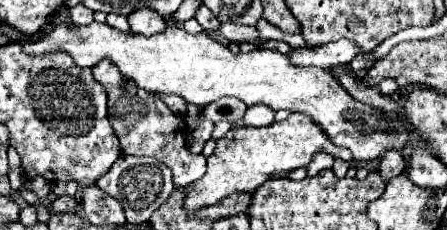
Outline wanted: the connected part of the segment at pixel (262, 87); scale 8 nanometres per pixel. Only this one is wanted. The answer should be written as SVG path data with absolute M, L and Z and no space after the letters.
M93 21L87 27L55 27L41 41L23 43L25 53L43 55L51 51L67 51L73 55L79 67L93 67L101 59L111 59L123 75L133 79L137 87L149 93L167 93L179 95L197 107L205 107L219 97L231 95L245 101L245 105L269 105L273 111L287 109L311 115L317 125L329 135L329 139L341 147L351 149L355 161L373 161L379 159L385 151L401 151L409 141L409 131L413 127L393 115L393 121L379 119L379 109L355 101L343 87L321 67L297 67L289 57L269 51L253 49L249 53L233 53L229 47L223 47L205 31L191 35L181 27L171 25L169 31L161 35L129 35L109 27L107 23Z

